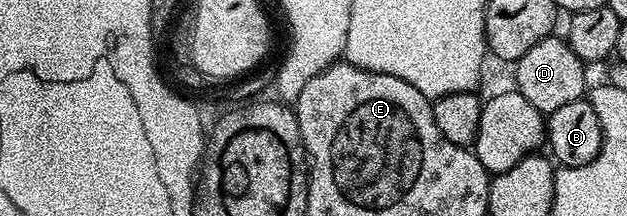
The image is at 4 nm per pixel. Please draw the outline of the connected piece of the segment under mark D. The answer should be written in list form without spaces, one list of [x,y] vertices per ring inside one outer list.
[[[554,33],[532,45],[532,49],[524,53],[524,57],[517,59],[514,69],[514,79],[518,82],[515,83],[516,90],[524,97],[528,97],[528,101],[532,101],[532,105],[536,105],[536,109],[543,113],[561,109],[563,105],[583,98],[588,91],[587,68],[582,59],[576,57],[576,53],[565,38],[558,36],[557,39],[557,34]]]

